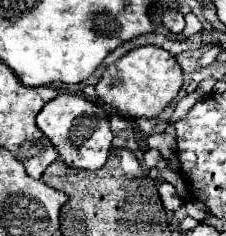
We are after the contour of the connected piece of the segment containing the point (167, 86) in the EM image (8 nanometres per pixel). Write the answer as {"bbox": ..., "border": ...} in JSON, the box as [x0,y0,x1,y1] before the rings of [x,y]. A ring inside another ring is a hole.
{"bbox":[96,46,182,118],"border":[[[142,46],[130,50],[112,66],[106,68],[100,82],[96,84],[96,96],[104,104],[112,106],[114,110],[126,116],[156,118],[170,106],[170,102],[178,96],[180,88],[182,88],[182,70],[176,58],[162,48]]]}

